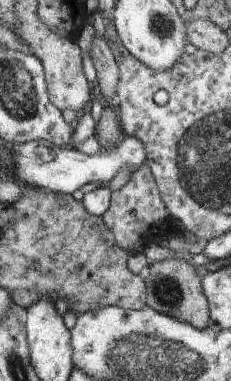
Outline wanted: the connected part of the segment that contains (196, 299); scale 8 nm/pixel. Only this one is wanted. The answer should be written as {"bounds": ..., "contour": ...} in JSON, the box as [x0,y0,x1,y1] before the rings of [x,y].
{"bounds":[145,256,210,329],"contour":[[[180,256],[148,264],[148,276],[145,277],[148,292],[146,293],[146,306],[159,313],[179,318],[197,329],[205,329],[210,322],[208,320],[209,304],[206,304],[207,298],[205,294],[202,294],[201,279],[194,265],[190,265]]]}

